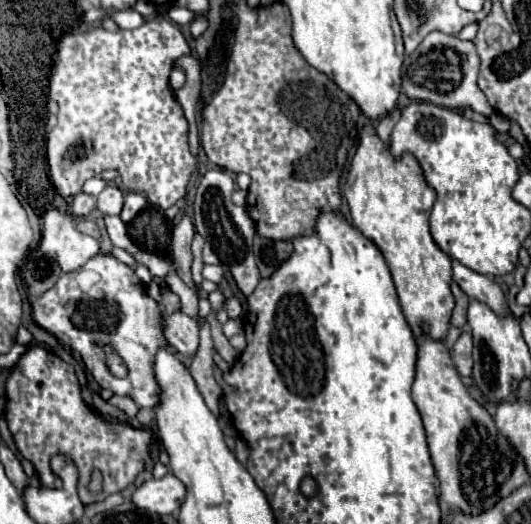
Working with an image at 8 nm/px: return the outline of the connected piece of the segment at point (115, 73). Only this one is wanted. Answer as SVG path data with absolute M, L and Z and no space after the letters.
M164 17L150 19L132 31L106 31L102 27L82 31L81 28L78 26L58 43L58 61L50 77L50 99L56 99L60 105L58 125L50 131L46 147L50 181L62 197L74 197L82 191L84 181L94 175L92 165L98 165L102 171L118 171L128 191L144 191L150 203L168 209L186 195L186 185L196 165L196 159L188 151L188 123L168 81L176 59L192 53L190 45L178 25Z

